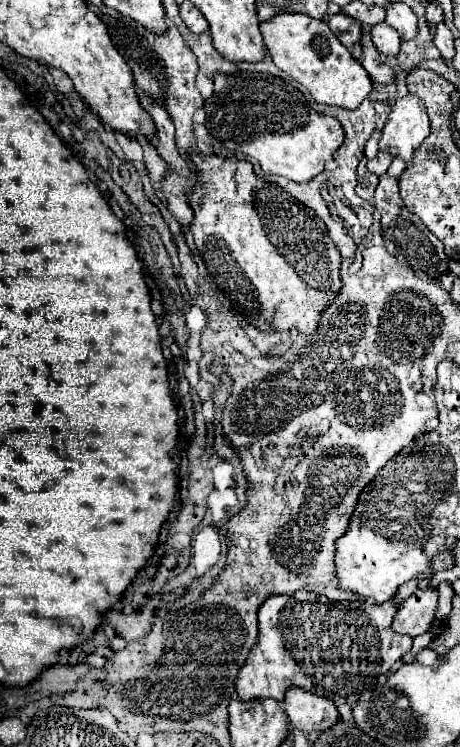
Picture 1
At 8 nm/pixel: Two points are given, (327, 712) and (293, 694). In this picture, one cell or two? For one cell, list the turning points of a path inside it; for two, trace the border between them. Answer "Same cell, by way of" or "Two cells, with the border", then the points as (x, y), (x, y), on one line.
Same cell, by way of (329, 707)

